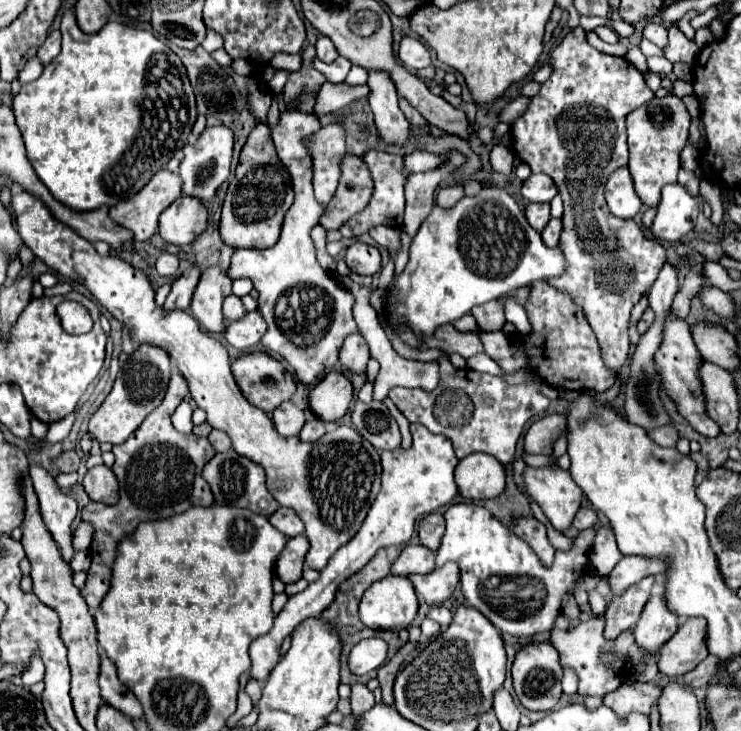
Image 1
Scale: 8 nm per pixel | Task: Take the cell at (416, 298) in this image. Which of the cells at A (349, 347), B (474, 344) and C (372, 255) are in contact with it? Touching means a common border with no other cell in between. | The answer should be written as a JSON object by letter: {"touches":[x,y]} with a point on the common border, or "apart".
{"A":"apart","B":{"touches":[434,331]},"C":"apart"}

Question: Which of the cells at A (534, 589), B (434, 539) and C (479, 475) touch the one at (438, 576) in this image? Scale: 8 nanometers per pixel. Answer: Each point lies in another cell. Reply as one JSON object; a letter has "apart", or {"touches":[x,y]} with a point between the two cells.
{"A":{"touches":[458,567]},"B":"apart","C":"apart"}

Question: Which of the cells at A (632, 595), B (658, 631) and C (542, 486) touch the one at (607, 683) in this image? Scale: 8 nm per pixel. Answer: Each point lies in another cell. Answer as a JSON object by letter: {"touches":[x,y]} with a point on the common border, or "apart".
{"A":{"touches":[617,637]},"B":{"touches":[633,637]},"C":"apart"}

